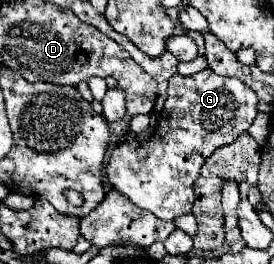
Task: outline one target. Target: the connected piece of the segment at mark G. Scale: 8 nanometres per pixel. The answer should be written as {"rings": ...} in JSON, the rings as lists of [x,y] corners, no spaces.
{"rings":[[[203,69],[191,77],[173,75],[167,101],[153,135],[145,141],[125,141],[115,147],[105,167],[107,183],[113,191],[125,195],[135,207],[145,209],[159,219],[173,221],[193,207],[193,181],[205,159],[219,147],[233,143],[245,133],[257,115],[257,95],[239,79],[219,77]]]}

